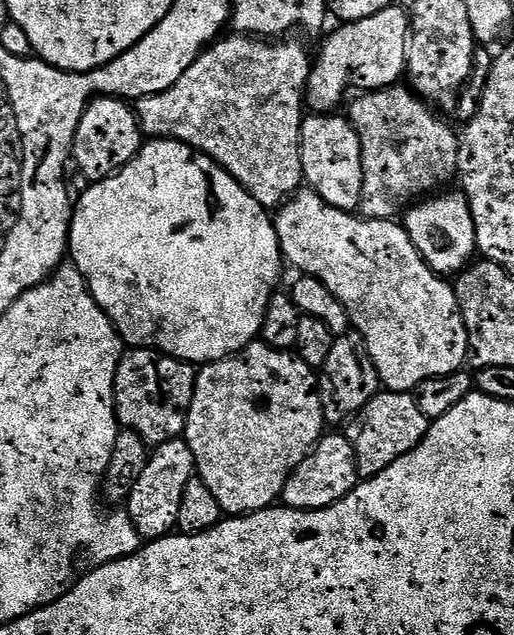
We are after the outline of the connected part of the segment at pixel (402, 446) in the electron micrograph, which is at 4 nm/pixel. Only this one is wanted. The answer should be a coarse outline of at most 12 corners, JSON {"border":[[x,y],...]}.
{"border":[[379,391],[344,432],[359,477],[388,470],[426,437],[411,393]]}

